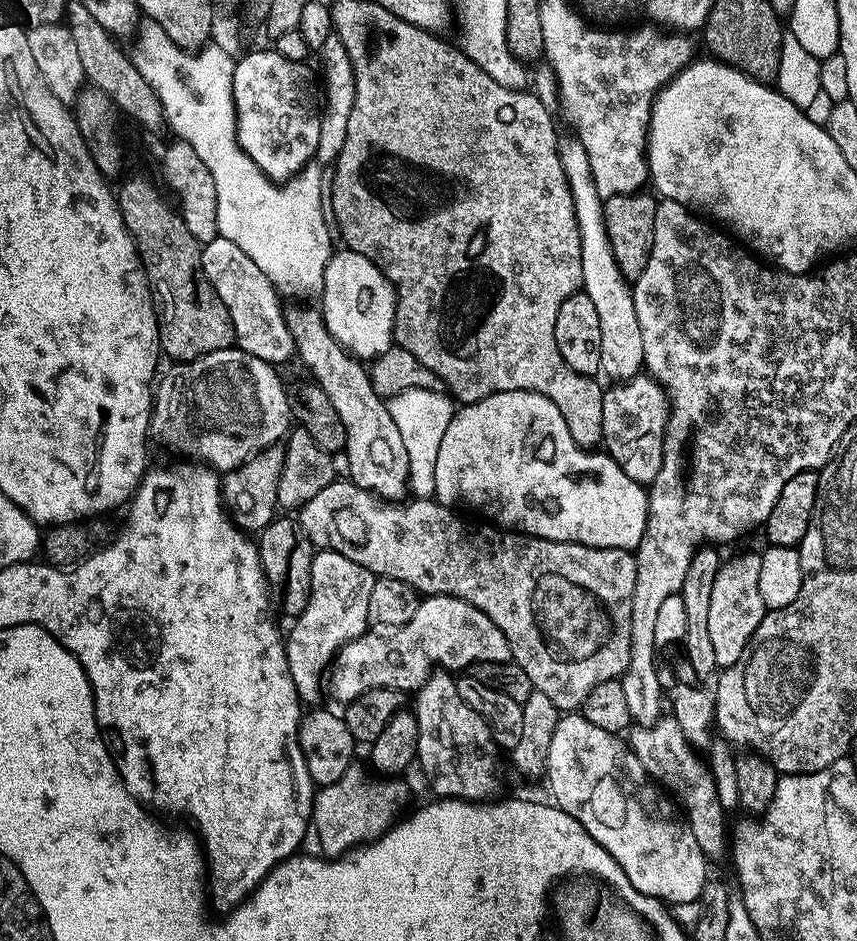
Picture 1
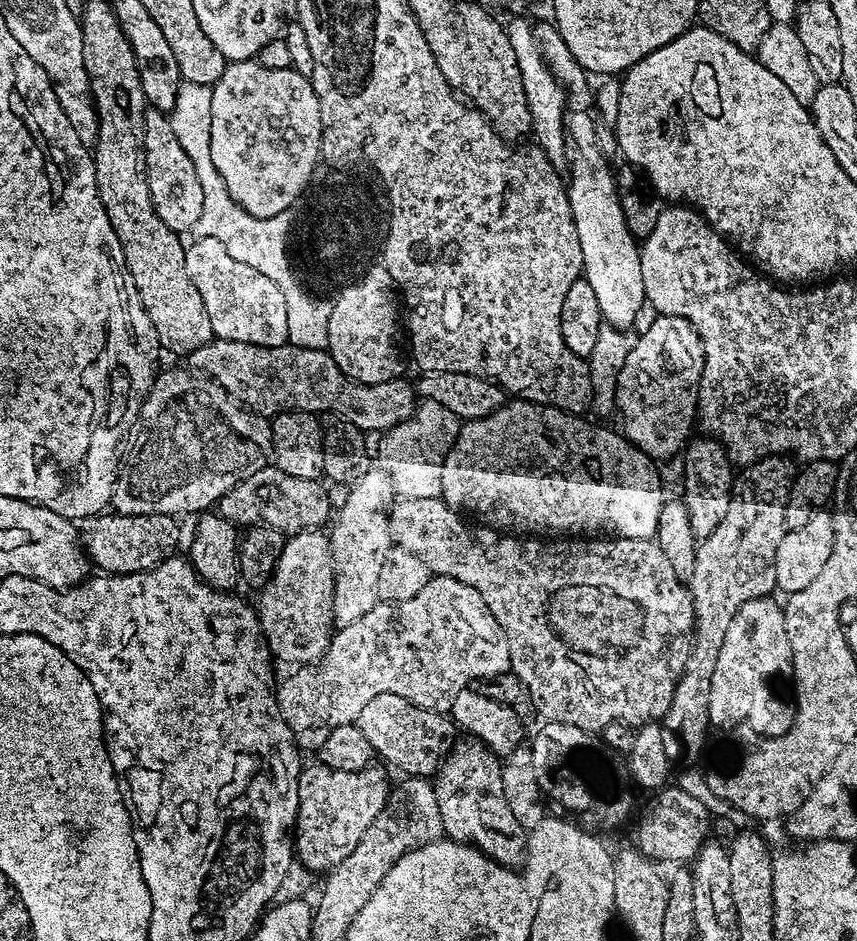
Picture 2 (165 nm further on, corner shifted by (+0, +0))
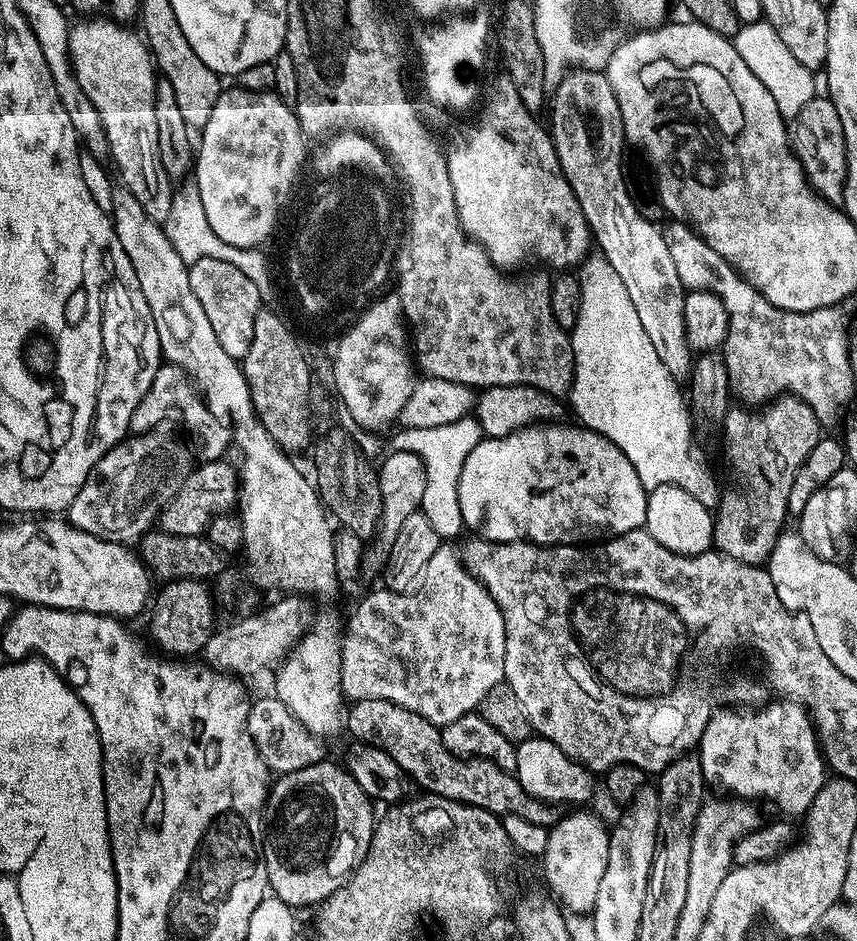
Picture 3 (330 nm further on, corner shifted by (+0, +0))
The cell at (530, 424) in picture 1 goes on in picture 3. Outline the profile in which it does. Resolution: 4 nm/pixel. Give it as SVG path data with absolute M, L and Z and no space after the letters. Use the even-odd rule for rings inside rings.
M557 422L554 424L533 424L531 428L523 428L514 434L510 434L506 438L484 438L470 452L469 457L462 466L461 477L458 478L458 502L461 503L461 518L463 527L468 529L471 524L522 524L526 528L512 528L514 532L528 532L530 538L534 536L534 544L536 538L540 538L540 544L565 543L572 538L572 534L576 530L586 530L590 536L598 534L621 536L627 532L632 532L635 528L644 528L646 524L646 506L648 505L649 489L642 486L642 482L638 478L638 470L634 470L634 466L630 462L630 458L626 458L626 454L622 454L622 450L618 450L618 446L614 446L604 436L600 436L597 432L592 432L589 428L583 426L575 426L571 428L568 422Z

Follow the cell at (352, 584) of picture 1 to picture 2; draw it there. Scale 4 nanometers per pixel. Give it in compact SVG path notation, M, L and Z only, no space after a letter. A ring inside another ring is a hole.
M380 466L369 467L362 478L347 489L348 497L340 508L340 517L331 525L332 532L327 533L329 550L333 566L333 612L332 619L337 625L343 626L362 618L366 610L370 610L380 600L378 594L378 577L382 571L382 562L386 562L386 554L394 547L390 534L388 513L394 503L394 489L391 478Z

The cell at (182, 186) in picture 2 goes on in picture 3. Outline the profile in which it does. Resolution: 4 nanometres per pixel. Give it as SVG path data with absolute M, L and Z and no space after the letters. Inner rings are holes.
M84 18L81 24L73 23L68 30L68 62L72 66L72 73L76 75L78 86L86 94L86 98L90 100L94 106L94 110L98 112L98 118L101 119L101 125L104 128L104 137L108 143L108 156L112 164L116 167L116 172L120 175L119 183L126 189L130 190L130 194L134 194L134 198L138 198L138 202L142 204L142 210L146 210L146 214L150 214L150 218L157 222L163 222L166 214L170 214L170 206L172 205L172 197L174 195L173 181L168 179L166 170L162 170L162 158L158 154L158 121L157 115L154 114L154 102L156 101L156 82L158 79L158 69L154 63L152 51L139 31L131 32L129 25L124 22L117 22L111 18Z

